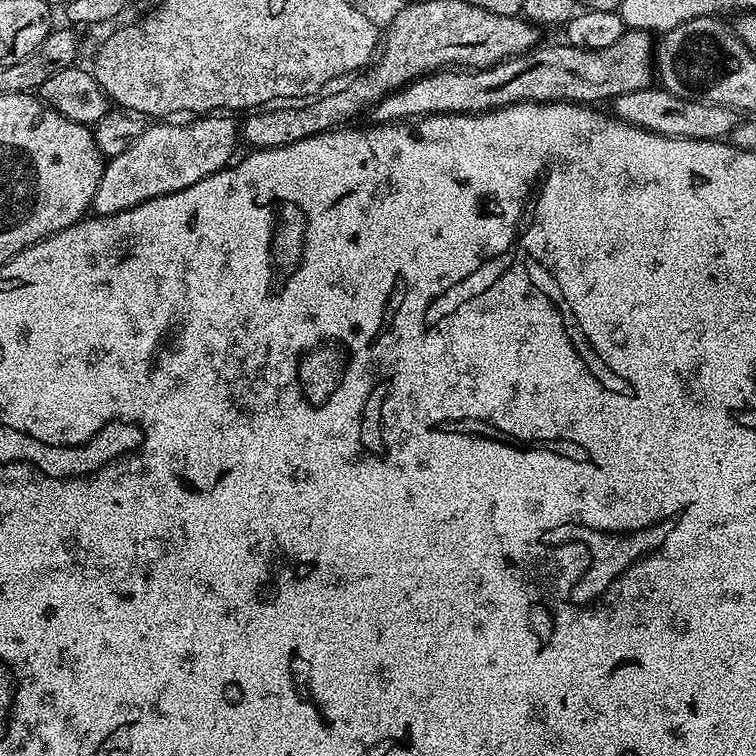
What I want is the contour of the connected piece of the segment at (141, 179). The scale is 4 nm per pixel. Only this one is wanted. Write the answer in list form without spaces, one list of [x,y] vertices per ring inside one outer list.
[[[204,114],[199,118],[189,119],[192,120],[189,124],[156,122],[145,128],[137,140],[133,140],[126,150],[122,150],[122,154],[111,157],[105,163],[100,185],[92,199],[91,211],[98,216],[118,214],[122,210],[130,210],[150,198],[186,190],[186,186],[194,186],[194,182],[202,182],[202,178],[229,167],[233,163],[232,155],[236,152],[236,140],[238,144],[238,124],[237,121],[235,124],[228,116],[231,115]]]

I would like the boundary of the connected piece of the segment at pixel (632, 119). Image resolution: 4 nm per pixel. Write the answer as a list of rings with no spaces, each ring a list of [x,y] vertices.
[[[659,86],[630,90],[611,101],[610,108],[613,108],[612,112],[617,120],[624,120],[625,123],[638,126],[647,132],[684,140],[726,138],[731,135],[738,123],[737,113],[733,109],[710,106],[702,102],[690,102],[686,98],[678,98],[670,94],[665,88]]]

